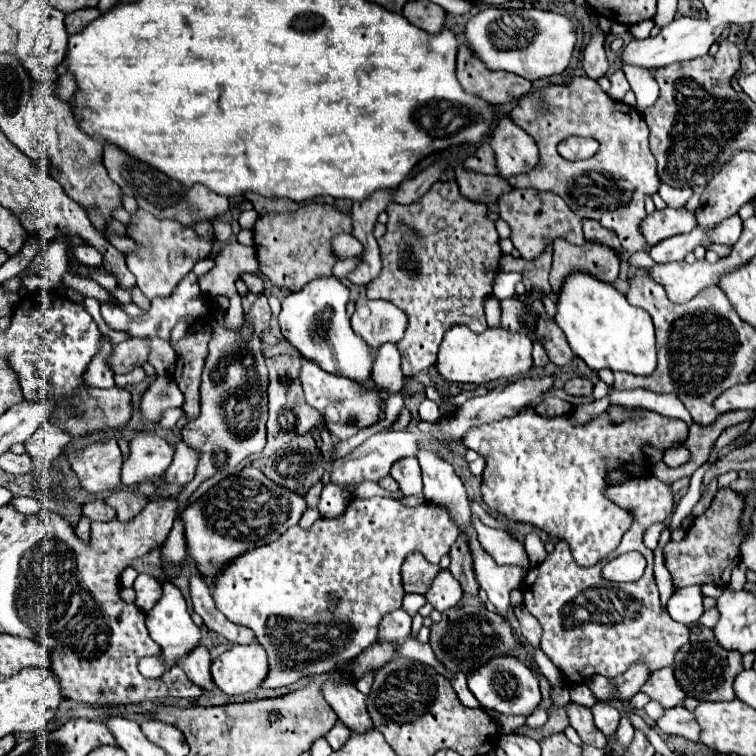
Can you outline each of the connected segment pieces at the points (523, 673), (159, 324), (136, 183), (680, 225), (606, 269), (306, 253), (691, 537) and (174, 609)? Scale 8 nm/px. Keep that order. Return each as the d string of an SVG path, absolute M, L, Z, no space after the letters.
M495 656L489 664L477 668L477 672L467 674L467 686L483 708L497 710L501 714L529 716L541 702L541 692L535 672L517 656Z
M189 272L175 288L173 294L161 298L153 298L151 300L151 306L145 316L135 316L135 318L129 318L119 306L115 304L109 304L109 302L103 302L101 304L101 316L105 320L105 324L111 328L111 330L117 330L117 332L125 332L129 334L131 338L141 338L141 336L159 336L163 340L169 340L169 334L171 334L171 328L185 316L185 314L193 314L195 320L199 318L207 318L209 316L209 306L207 306L207 300L205 296L201 294L199 290L199 284L197 284L197 276L193 272Z
M103 144L103 148L105 148L103 164L109 172L109 178L119 184L123 194L135 198L139 208L151 212L157 218L173 218L173 220L179 220L183 226L191 226L193 222L211 220L229 210L229 200L225 196L209 192L209 188L205 188L201 184L195 184L193 188L181 188L181 182L177 182L177 180L165 176L163 172L159 172L157 168L121 152L121 148L117 148L115 144L113 146Z
M665 208L655 210L641 222L641 234L645 236L647 246L655 246L665 238L687 234L695 228L695 214L687 212L685 208Z
M555 240L553 268L549 276L553 294L561 292L561 280L565 280L569 272L589 272L601 282L613 284L619 274L619 256L611 248L597 242L587 240L587 244L577 248L565 240Z
M311 202L297 212L261 214L253 226L259 270L279 288L297 292L309 280L331 274L331 268L337 262L331 250L331 238L341 232L351 232L351 216L339 212L331 204Z
M731 488L719 490L709 510L691 522L685 538L677 544L669 544L667 548L663 548L665 566L673 576L675 590L693 584L697 586L715 584L721 588L729 584L731 570L741 562L739 546L747 536L747 532L741 528L743 506L745 506L745 494L739 494Z
M169 580L163 584L163 596L161 596L161 600L147 612L147 630L149 630L151 638L159 644L161 658L143 658L139 662L139 672L145 678L153 678L153 680L161 678L171 666L177 666L177 662L183 656L187 656L193 648L197 648L201 644L201 630L191 620L191 616L187 612L187 606L185 606L183 594Z

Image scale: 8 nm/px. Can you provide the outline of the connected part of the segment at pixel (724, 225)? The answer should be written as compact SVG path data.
M731 216L727 220L723 220L713 232L707 234L715 244L735 244L741 236L741 218L739 216Z

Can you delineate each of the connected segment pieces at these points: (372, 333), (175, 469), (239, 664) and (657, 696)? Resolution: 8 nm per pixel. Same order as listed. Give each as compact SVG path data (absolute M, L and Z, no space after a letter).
M359 298L351 316L351 324L353 332L377 350L387 342L397 344L403 338L403 332L407 328L407 316L391 302Z
M177 440L173 450L175 450L173 464L167 470L165 480L173 482L173 484L179 484L179 486L185 486L195 476L195 468L199 464L199 450L187 446L185 440Z
M259 644L233 646L211 662L211 676L227 696L237 696L259 688L267 666L267 654Z
M673 666L661 668L661 670L653 672L641 690L643 690L651 700L659 702L663 708L675 708L675 706L683 704L683 700L687 698L687 694L685 694L685 692L681 690L681 686L677 684Z

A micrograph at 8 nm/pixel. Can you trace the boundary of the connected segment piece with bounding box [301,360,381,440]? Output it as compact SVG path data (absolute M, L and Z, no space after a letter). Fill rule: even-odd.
M303 360L301 368L301 384L305 390L305 400L323 414L325 426L331 432L333 440L347 440L355 436L361 428L367 428L379 420L381 414L381 390L375 386L373 392L361 392L353 380L343 376L333 376L317 368L315 362Z

